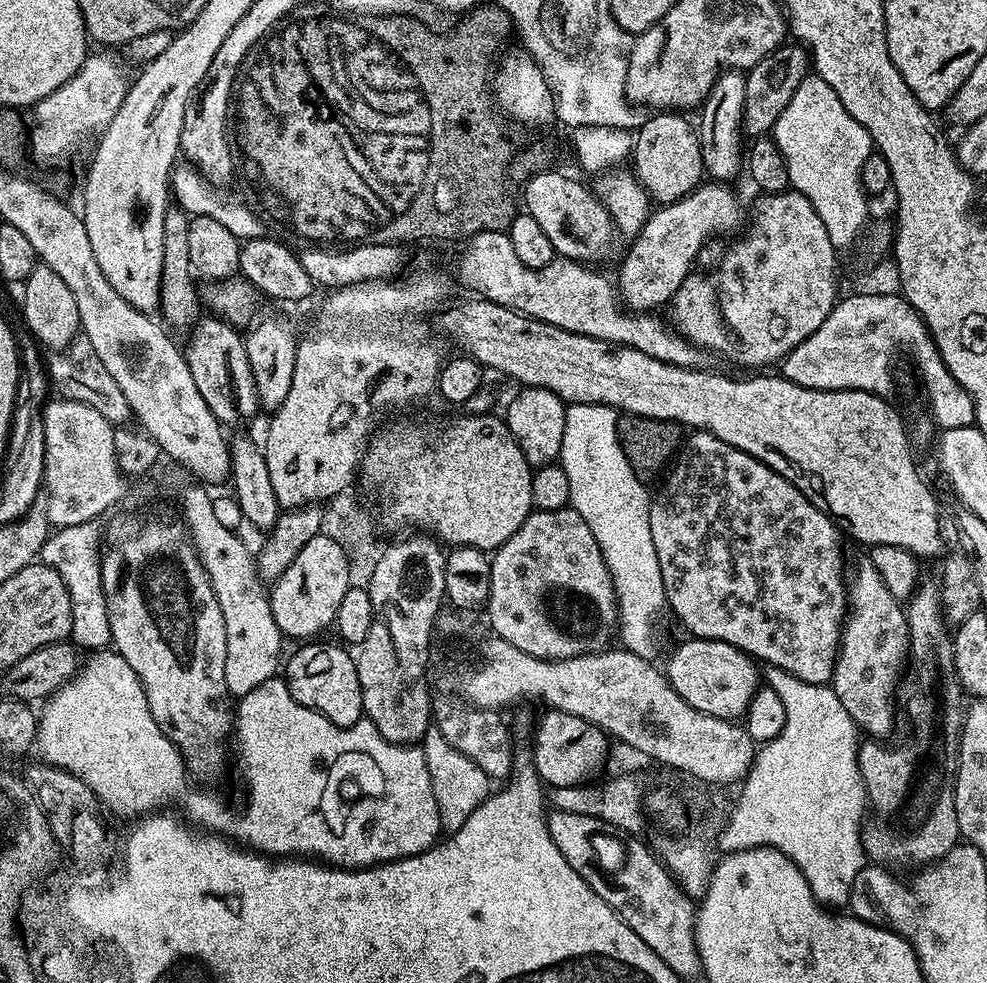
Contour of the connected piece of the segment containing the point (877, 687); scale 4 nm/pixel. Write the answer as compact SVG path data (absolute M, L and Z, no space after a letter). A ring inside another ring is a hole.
M871 559L851 569L846 580L846 600L850 607L840 633L840 650L836 654L836 669L832 671L831 688L836 692L856 726L872 738L884 738L888 732L888 699L896 692L896 683L900 680L900 667L909 663L908 659L908 617L901 601L886 590L882 574L874 570Z

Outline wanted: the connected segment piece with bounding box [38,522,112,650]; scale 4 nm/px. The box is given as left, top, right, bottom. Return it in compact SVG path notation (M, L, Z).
M82 522L78 526L56 528L42 546L38 557L39 563L58 570L62 582L66 582L66 590L72 603L71 643L79 649L108 648L112 643L110 634L110 618L106 610L104 587L100 577L100 527L96 522Z

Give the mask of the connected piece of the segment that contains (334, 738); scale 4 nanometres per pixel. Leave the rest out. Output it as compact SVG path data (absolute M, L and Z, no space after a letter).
M273 678L262 682L262 686L250 690L250 694L239 697L234 708L234 741L240 751L240 772L244 775L244 784L248 787L248 805L244 808L244 817L240 817L226 801L212 792L188 792L184 796L184 812L187 823L202 826L203 831L214 832L231 837L233 841L247 846L257 852L277 858L292 858L297 854L311 854L321 861L338 868L370 868L373 864L385 864L391 860L401 860L414 854L422 854L427 848L437 843L442 836L442 827L438 814L438 805L431 786L430 773L426 768L426 758L420 746L411 744L392 744L367 718L361 718L358 723L349 728L339 728L334 722L327 720L322 714L294 702L288 693L288 681L283 678Z

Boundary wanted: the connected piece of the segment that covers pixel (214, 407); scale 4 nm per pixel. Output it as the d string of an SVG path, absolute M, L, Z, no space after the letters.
M208 314L196 321L190 335L187 337L187 346L183 349L186 362L189 364L190 374L194 376L194 383L202 394L214 418L224 426L236 424L239 420L248 420L260 408L260 399L256 396L254 384L254 370L250 370L250 358L246 354L244 336L241 335L227 320L221 320L215 315Z

